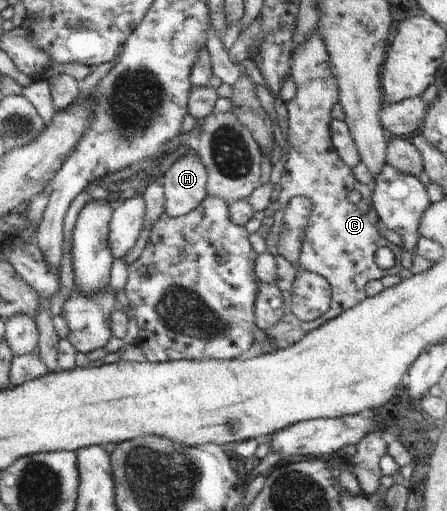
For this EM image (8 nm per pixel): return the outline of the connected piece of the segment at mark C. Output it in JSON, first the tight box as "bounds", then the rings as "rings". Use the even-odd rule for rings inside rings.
{"bounds":[264,33,402,351],"rings":[[[318,33],[311,35],[311,39],[307,39],[303,45],[299,45],[297,51],[294,51],[292,77],[297,91],[294,98],[287,103],[290,149],[284,172],[280,177],[278,201],[284,210],[291,199],[306,196],[313,199],[315,209],[305,229],[299,265],[293,265],[287,257],[279,254],[278,237],[284,216],[282,211],[274,214],[273,225],[265,239],[267,252],[272,253],[277,262],[276,285],[283,293],[285,309],[285,317],[280,324],[264,331],[274,351],[296,345],[303,337],[312,333],[313,329],[319,329],[325,323],[340,317],[341,313],[359,305],[363,299],[369,297],[365,291],[369,281],[380,280],[386,275],[395,276],[402,269],[401,249],[384,239],[377,229],[382,226],[372,206],[369,205],[372,198],[371,186],[357,181],[354,169],[345,163],[333,145],[333,109],[340,104],[340,90],[336,75],[332,71],[328,50]],[[351,191],[364,195],[363,201],[351,203],[349,201]],[[381,247],[386,247],[395,256],[395,264],[390,269],[379,269],[375,264],[375,251]],[[299,269],[321,275],[331,285],[331,309],[323,317],[311,322],[298,319],[291,309],[292,286]]]}

